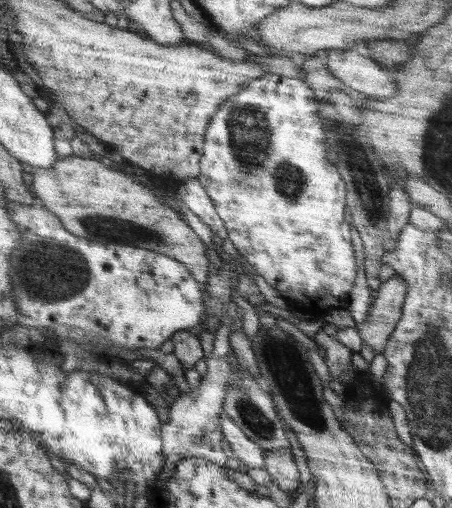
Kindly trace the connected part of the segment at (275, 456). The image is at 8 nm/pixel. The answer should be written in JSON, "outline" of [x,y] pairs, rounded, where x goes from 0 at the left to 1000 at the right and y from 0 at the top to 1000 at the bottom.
{"outline":[[[604,884],[586,890],[584,923],[593,927],[602,945],[624,967],[655,967],[666,953],[666,939],[644,886]]]}

